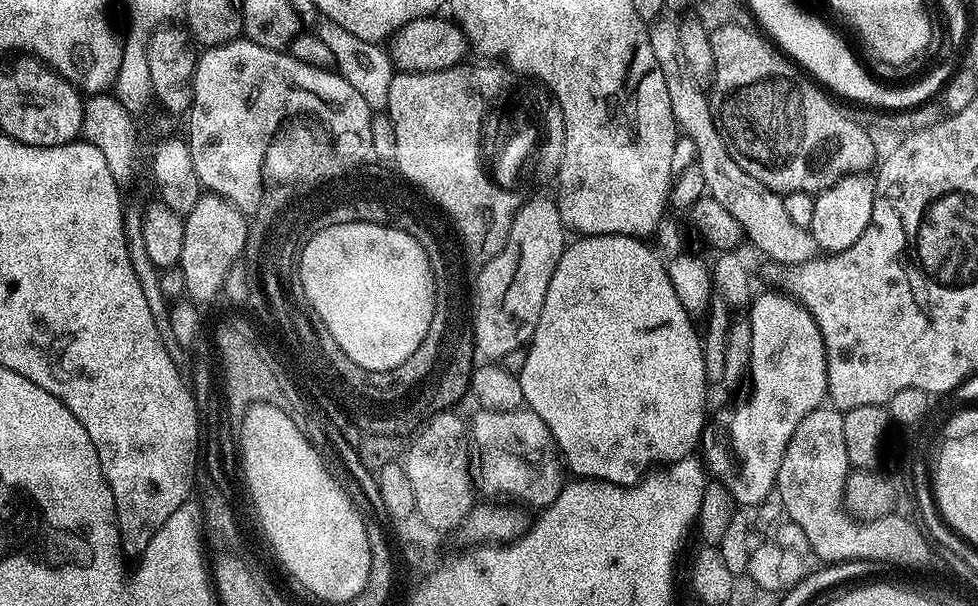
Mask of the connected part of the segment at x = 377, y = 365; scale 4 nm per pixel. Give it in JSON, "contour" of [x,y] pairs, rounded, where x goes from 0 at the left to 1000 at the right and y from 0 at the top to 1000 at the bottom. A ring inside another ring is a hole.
{"contour":[[[365,368],[342,371],[335,378],[327,380],[315,399],[310,403],[306,419],[305,450],[317,505],[324,515],[325,525],[333,535],[333,543],[337,545],[337,551],[342,554],[342,561],[346,571],[366,604],[370,604],[374,611],[397,612],[400,607],[408,604],[409,599],[415,597],[427,578],[427,571],[431,569],[431,561],[436,558],[438,520],[440,518],[440,493],[441,485],[443,485],[445,459],[431,406],[419,386],[413,384],[411,378],[395,370]]]}

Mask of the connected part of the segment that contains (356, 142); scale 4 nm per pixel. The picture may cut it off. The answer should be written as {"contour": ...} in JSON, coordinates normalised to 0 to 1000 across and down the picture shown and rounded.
{"contour":[[[253,63],[236,66],[234,73],[222,79],[209,79],[200,101],[196,168],[190,185],[190,236],[206,312],[229,325],[245,350],[249,343],[262,343],[262,323],[266,323],[266,257],[270,257],[270,238],[274,238],[274,224],[278,224],[282,198],[286,198],[290,185],[303,185],[303,178],[319,178],[319,185],[327,185],[327,191],[339,205],[339,218],[344,218],[344,231],[348,231],[348,251],[352,251],[352,257],[368,257],[373,266],[380,257],[378,201],[382,186],[347,119],[313,109],[313,102],[305,102],[293,84],[264,76]]]}

